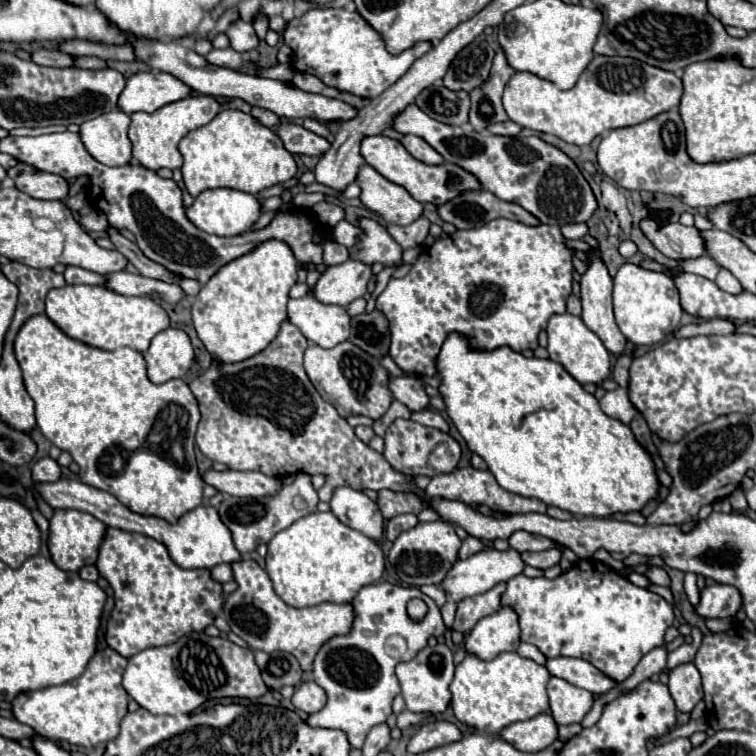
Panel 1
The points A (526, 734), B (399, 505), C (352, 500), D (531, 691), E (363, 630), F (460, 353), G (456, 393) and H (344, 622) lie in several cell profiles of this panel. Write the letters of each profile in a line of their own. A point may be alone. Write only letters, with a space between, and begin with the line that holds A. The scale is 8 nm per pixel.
A
B
C
D
E
F G
H

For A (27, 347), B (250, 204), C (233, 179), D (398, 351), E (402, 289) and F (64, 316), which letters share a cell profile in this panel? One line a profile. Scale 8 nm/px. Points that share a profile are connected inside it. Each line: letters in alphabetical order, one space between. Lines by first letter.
A
B
C
D E
F

